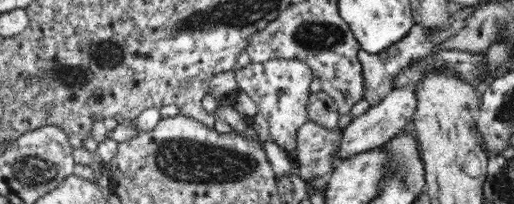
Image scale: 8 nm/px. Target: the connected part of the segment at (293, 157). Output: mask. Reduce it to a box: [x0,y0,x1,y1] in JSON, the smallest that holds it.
[287,121,343,181]

